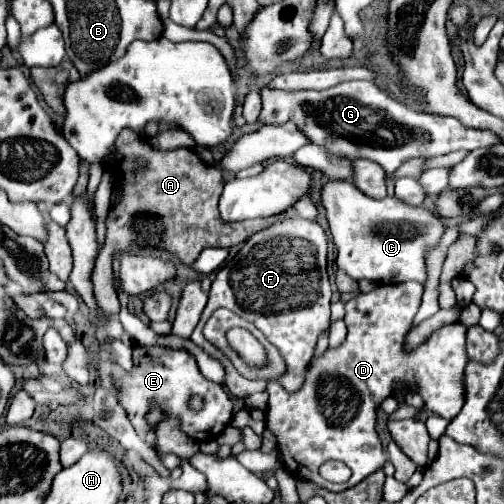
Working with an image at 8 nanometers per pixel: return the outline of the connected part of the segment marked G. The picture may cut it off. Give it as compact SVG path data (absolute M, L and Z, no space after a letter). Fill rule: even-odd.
M346 81L322 91L264 89L258 121L262 125L282 125L284 121L296 121L298 129L304 129L312 143L326 145L332 157L348 157L350 161L368 159L378 163L388 175L408 159L446 155L460 149L472 151L498 143L494 133L468 129L454 117L418 113L408 105L392 99L372 81Z

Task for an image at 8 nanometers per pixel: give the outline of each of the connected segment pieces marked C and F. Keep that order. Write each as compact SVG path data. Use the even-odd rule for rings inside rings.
M350 181L324 183L320 189L320 197L322 207L326 209L330 233L338 249L336 265L342 267L354 281L426 281L424 251L434 247L444 233L444 225L438 215L424 207L404 205L396 197L372 199L360 193Z
M290 217L252 235L236 257L216 273L208 305L190 339L212 357L202 327L218 307L232 309L236 315L254 323L280 349L286 361L286 373L280 383L290 391L300 389L306 365L314 355L316 339L330 323L332 289L326 273L326 245L324 229L302 217Z

